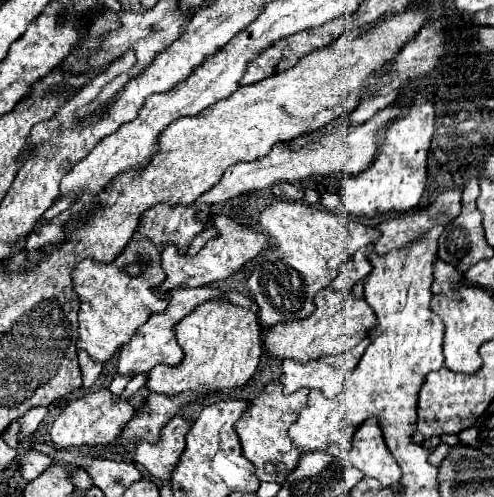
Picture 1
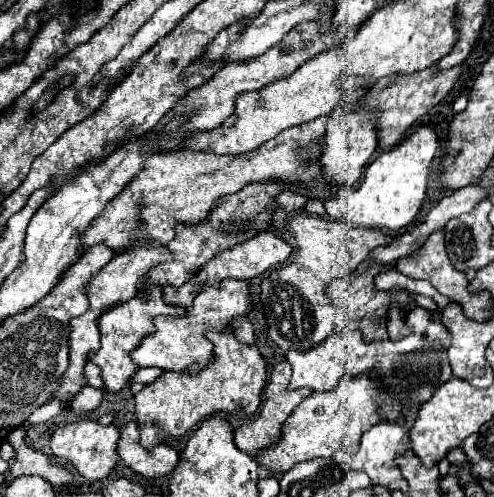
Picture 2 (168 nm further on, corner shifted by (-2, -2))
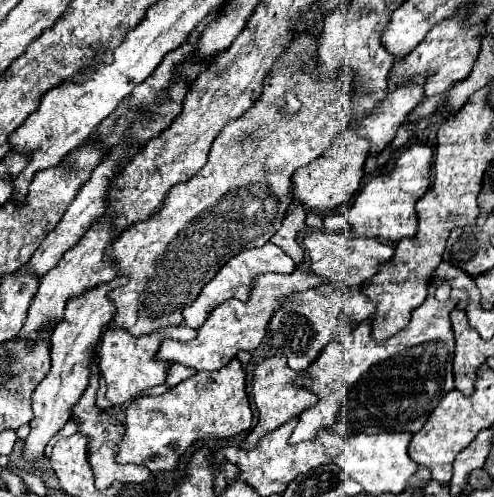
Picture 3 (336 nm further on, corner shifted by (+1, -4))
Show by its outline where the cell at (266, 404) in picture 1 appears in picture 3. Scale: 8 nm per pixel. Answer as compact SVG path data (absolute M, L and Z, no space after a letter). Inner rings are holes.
M285 356L267 358L267 360L263 360L263 362L255 368L255 372L253 372L253 382L251 382L251 392L253 392L253 402L255 402L255 406L257 406L257 410L259 410L259 422L257 422L257 426L249 432L249 436L245 438L243 446L257 446L257 442L259 442L265 434L269 434L271 430L277 430L279 426L283 426L283 424L289 422L291 418L299 416L305 408L309 408L309 406L313 406L313 404L317 402L317 396L315 396L313 392L309 392L307 388L295 384L297 376L299 376L299 372L295 372L293 368L287 366L287 358L285 358Z

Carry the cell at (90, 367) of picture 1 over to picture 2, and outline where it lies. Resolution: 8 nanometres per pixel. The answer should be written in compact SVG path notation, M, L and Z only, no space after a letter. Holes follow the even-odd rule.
M86 386L82 388L70 402L72 410L76 414L80 412L94 412L102 400L102 394L104 394L104 388L92 388L92 386Z

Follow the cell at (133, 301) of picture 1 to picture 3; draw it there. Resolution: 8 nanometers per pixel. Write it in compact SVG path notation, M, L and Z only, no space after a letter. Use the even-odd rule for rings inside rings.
M173 326L173 328L167 328L163 332L153 332L153 334L147 334L147 336L141 336L141 338L133 338L131 334L127 334L127 330L107 330L103 334L103 340L99 344L99 368L101 368L101 374L107 382L107 400L111 404L123 404L131 398L135 398L137 394L153 388L153 386L159 386L165 382L167 378L167 370L171 368L173 362L163 362L163 360L157 360L157 352L159 352L159 346L163 340L193 340L195 338L195 330L187 328L187 326Z

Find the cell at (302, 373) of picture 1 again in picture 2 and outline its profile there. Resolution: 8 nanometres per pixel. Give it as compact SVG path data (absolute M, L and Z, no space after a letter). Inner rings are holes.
M412 308L410 316L406 316L408 326L412 328L412 334L406 336L400 342L382 340L382 342L362 342L358 332L350 334L332 334L322 344L306 350L306 352L286 352L288 362L292 364L294 372L294 386L306 386L306 388L334 388L334 384L342 376L356 376L366 372L378 372L386 386L400 392L412 392L412 402L418 406L420 402L428 400L438 388L440 382L446 382L452 376L446 350L450 346L450 334L446 332L446 326L440 322L440 312L428 312L424 308Z

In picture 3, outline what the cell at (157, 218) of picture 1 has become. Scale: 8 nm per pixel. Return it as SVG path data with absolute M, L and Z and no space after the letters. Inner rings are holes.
M115 278L109 284L95 286L91 292L85 296L69 300L65 308L65 320L55 328L53 332L53 348L51 348L51 370L45 376L45 380L37 386L33 394L33 414L35 418L29 422L31 432L25 438L23 446L23 460L25 462L35 462L43 456L45 446L49 440L65 426L65 422L71 418L71 410L81 398L81 394L87 388L87 378L89 378L89 364L93 362L93 348L97 346L103 328L111 322L113 318L113 306L107 300L107 294L111 288L121 286L127 278Z

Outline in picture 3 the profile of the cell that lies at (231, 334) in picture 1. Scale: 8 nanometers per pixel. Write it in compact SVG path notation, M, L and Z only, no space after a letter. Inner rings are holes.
M239 360L217 372L197 372L161 396L139 396L125 410L125 434L119 440L117 464L139 464L151 472L175 470L181 456L197 440L231 438L251 428L253 412L245 392L245 372Z

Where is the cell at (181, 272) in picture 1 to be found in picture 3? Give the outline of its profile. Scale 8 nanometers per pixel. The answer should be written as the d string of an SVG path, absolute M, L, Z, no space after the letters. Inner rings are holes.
M267 242L265 246L261 248L253 248L253 250L243 250L239 252L235 258L231 258L231 262L227 262L217 274L215 278L201 290L199 298L193 302L193 306L189 306L185 312L183 312L183 324L197 330L203 326L203 322L207 320L207 316L225 300L229 298L239 298L239 300L247 300L249 294L251 294L251 288L253 288L253 282L259 274L265 274L265 272L277 272L277 274L291 274L291 270L295 270L295 264L291 262L291 258L279 248L279 246L273 246L271 242Z

